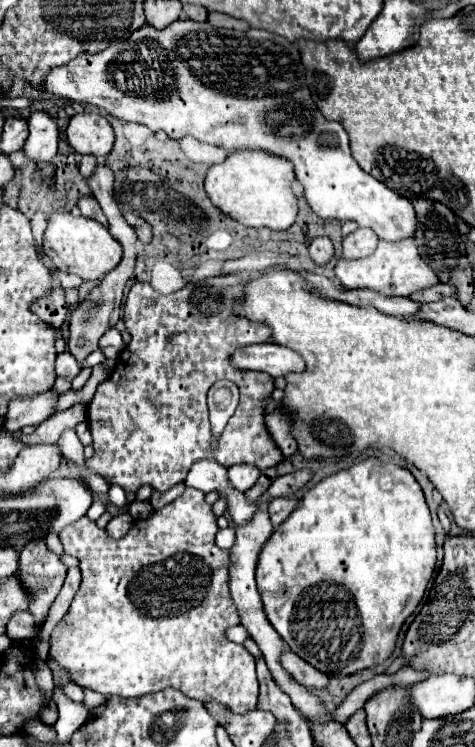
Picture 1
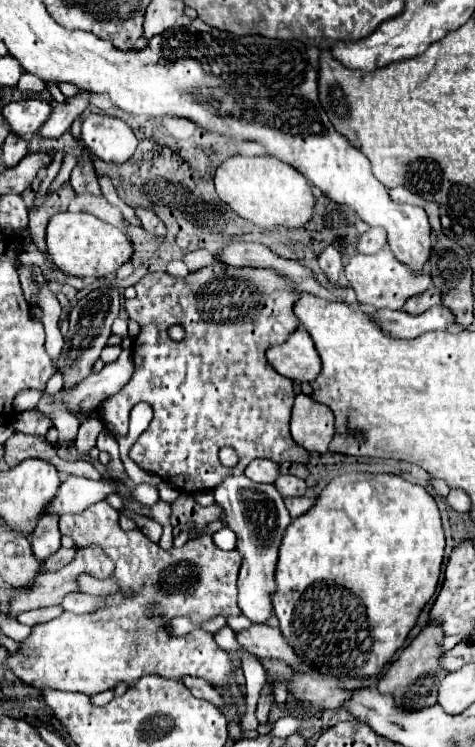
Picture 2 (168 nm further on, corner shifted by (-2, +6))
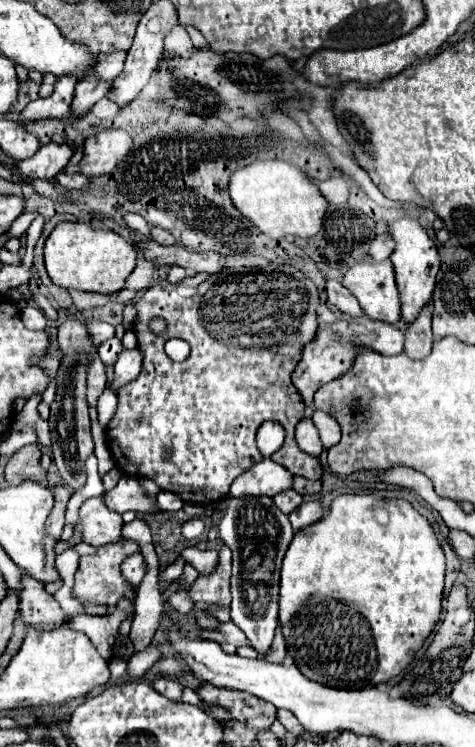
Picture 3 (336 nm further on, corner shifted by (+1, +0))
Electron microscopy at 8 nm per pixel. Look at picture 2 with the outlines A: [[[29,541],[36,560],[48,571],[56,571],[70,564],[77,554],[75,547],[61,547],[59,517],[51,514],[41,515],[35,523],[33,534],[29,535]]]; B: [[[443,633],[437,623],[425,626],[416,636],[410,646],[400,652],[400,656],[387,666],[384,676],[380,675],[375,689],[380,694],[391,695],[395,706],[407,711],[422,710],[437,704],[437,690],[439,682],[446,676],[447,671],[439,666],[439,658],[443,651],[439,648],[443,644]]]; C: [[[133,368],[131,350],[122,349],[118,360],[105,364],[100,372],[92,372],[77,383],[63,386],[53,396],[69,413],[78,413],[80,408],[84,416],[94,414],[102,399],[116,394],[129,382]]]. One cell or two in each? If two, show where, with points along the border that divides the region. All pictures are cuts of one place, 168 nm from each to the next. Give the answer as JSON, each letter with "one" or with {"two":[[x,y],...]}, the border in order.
{"A":{"two":[[60,546],[51,556],[42,566]]},"B":"one","C":"one"}

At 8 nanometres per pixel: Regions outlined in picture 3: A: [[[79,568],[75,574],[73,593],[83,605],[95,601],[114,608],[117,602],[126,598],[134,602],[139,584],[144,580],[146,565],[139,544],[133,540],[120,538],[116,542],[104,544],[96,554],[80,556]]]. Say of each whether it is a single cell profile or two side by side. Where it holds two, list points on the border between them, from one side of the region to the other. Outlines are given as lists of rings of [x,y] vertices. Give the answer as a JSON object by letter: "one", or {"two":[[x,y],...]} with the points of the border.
{"A":{"two":[[140,553],[135,552],[129,555],[120,566],[122,575],[132,585],[137,587]]}}

